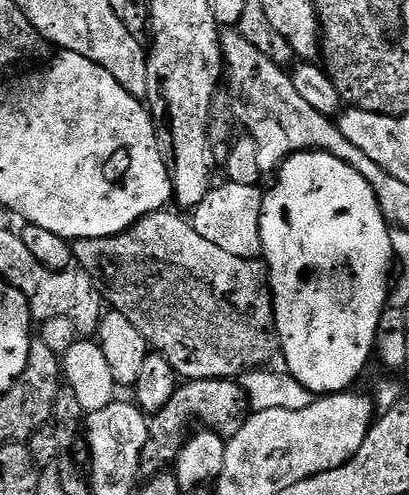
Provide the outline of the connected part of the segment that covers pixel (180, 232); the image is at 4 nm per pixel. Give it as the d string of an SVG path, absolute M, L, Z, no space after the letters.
M163 210L153 212L150 216L144 216L142 219L137 220L128 230L124 230L115 236L73 241L74 258L77 267L94 279L104 297L105 303L113 311L124 314L124 318L128 318L128 322L132 322L132 326L136 326L136 330L140 330L140 334L144 334L147 345L155 353L167 359L183 381L225 380L227 378L238 378L243 373L253 372L255 369L265 369L270 364L268 363L269 360L273 356L277 357L280 352L278 327L274 321L274 293L270 291L269 268L264 266L261 259L245 260L233 254L228 254L227 251L220 250L220 247L216 246L215 243L208 242L207 239L202 238L185 215L179 214L177 211L174 211L175 213L170 211Z

